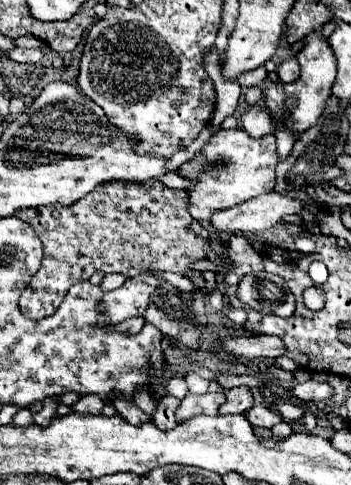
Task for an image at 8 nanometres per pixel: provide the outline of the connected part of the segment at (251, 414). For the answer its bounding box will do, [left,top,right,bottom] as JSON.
[244,398,282,428]

